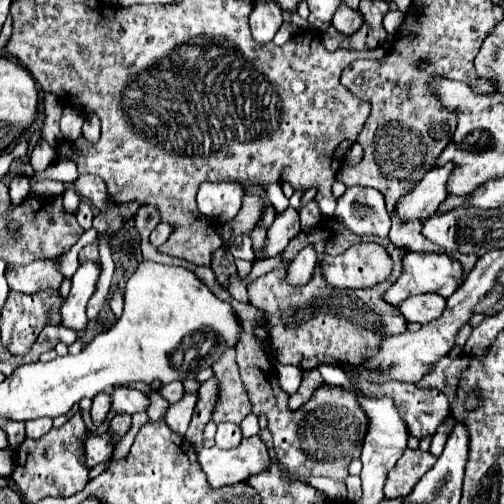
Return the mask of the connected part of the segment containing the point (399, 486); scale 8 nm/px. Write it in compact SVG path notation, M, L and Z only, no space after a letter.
M405 450L401 460L397 460L395 468L387 476L385 484L385 498L401 498L413 492L415 484L421 480L425 472L429 472L435 464L435 456L431 452L421 450Z

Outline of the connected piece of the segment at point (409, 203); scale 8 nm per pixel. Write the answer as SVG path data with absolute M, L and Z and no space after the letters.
M453 164L437 166L431 172L427 172L423 180L399 200L397 214L401 218L419 218L419 220L431 218L439 208L439 204L449 196L447 182L451 174Z

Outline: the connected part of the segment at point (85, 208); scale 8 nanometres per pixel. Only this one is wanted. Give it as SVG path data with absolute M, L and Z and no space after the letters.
M81 200L79 208L77 208L77 222L79 222L81 228L89 230L89 228L91 228L91 220L93 220L93 208L91 208L89 202Z

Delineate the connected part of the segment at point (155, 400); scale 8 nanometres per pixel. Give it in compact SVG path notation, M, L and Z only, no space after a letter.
M153 394L153 396L151 396L151 406L149 406L149 410L147 410L149 420L163 420L165 414L167 414L167 410L169 410L169 402L163 400L161 396Z

